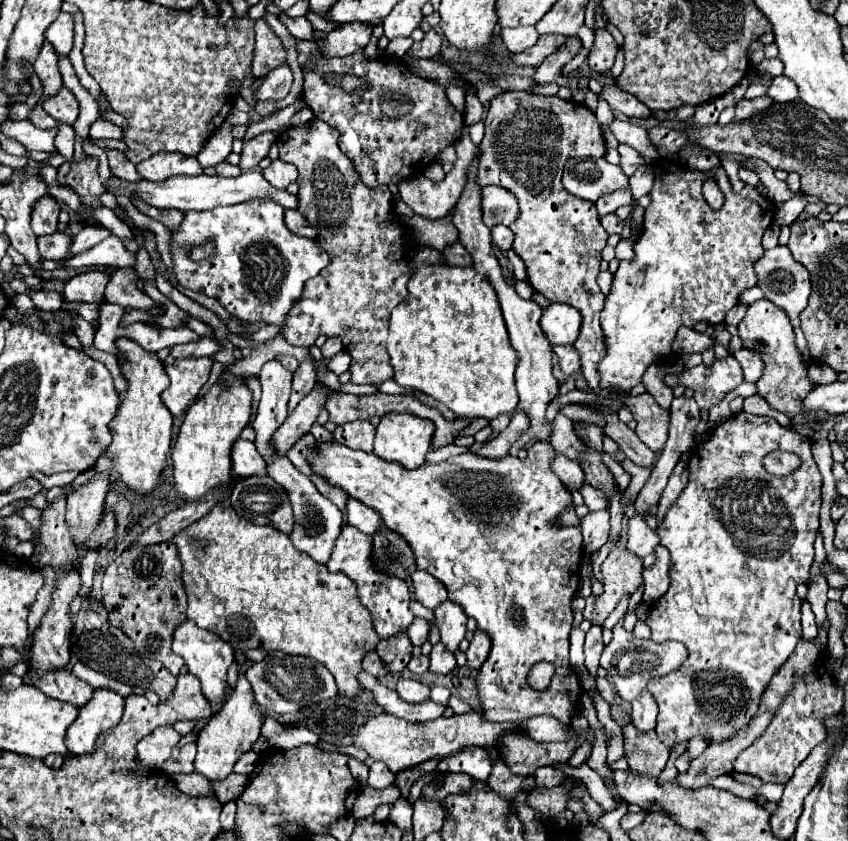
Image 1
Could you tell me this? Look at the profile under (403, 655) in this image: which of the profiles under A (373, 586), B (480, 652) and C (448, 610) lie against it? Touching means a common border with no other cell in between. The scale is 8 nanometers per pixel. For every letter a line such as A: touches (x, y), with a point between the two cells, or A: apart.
A: touches (392, 637)
B: apart
C: apart

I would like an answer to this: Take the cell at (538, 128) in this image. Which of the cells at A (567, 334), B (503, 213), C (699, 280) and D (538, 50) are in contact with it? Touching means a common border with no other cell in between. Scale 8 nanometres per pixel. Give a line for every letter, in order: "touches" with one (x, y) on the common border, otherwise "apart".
A: touches (574, 308)
B: touches (513, 193)
C: touches (605, 353)
D: apart

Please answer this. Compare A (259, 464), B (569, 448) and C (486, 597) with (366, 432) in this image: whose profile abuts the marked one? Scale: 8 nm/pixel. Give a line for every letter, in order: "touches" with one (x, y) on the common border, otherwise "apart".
A: apart
B: apart
C: touches (350, 447)

